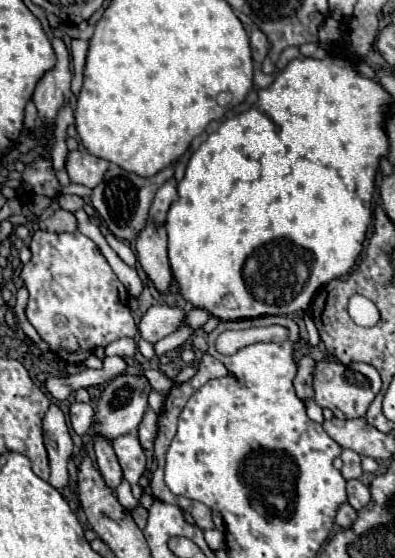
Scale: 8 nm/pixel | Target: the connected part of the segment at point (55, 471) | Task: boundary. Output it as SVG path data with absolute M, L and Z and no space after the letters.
M51 404L43 418L43 442L49 454L49 484L57 490L67 486L69 474L67 474L67 460L73 450L73 440L69 434L69 428L65 424L65 416L59 406Z

